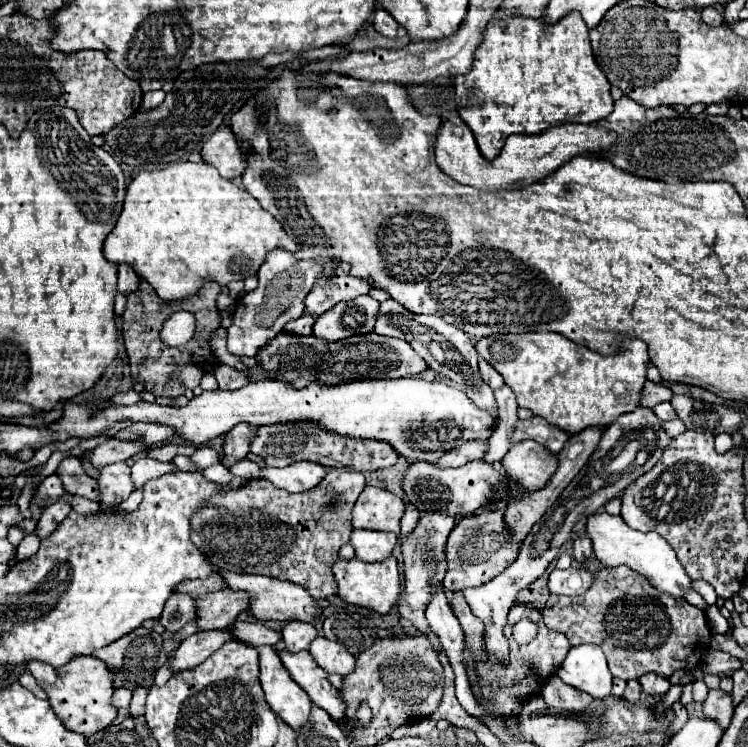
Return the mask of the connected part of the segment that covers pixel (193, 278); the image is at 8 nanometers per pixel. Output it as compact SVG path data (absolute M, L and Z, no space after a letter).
M174 162L170 166L166 166L164 170L154 170L154 172L148 172L148 170L142 170L136 174L136 178L130 182L130 186L126 188L126 198L124 198L124 206L122 206L122 214L116 222L116 226L112 228L112 232L108 234L106 242L104 242L104 256L108 262L112 264L128 264L134 268L134 272L146 280L154 290L156 294L162 298L162 300L182 300L186 296L192 296L196 294L206 282L214 280L218 282L220 286L226 286L228 282L232 280L244 280L248 276L254 276L258 272L258 268L262 266L266 254L270 250L276 250L276 248L284 248L284 250L290 250L290 252L296 252L292 240L288 238L288 234L284 232L284 228L280 226L280 222L270 214L266 212L256 198L252 198L244 188L238 188L234 182L230 180L224 180L218 170L210 164L192 164L192 162Z

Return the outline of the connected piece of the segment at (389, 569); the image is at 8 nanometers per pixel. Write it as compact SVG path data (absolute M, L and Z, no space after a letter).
M338 558L334 564L334 578L338 584L338 598L346 604L352 606L362 606L362 608L370 608L378 614L388 614L390 608L394 606L398 594L400 594L400 574L398 574L398 564L396 558L388 558L384 562L376 562L376 564L368 564L362 562L358 558Z

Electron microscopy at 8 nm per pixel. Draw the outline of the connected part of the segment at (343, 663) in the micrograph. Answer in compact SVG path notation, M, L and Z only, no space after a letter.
M318 636L310 644L310 654L318 662L318 666L324 668L328 674L348 676L348 674L352 674L352 670L356 666L354 654L350 654L342 644L322 638L322 636Z

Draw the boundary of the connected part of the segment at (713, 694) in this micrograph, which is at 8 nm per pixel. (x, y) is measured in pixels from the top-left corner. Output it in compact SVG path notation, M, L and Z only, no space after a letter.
M710 690L708 698L704 702L704 718L712 718L714 722L720 724L722 730L728 728L730 720L732 720L732 696L724 694L722 690Z

